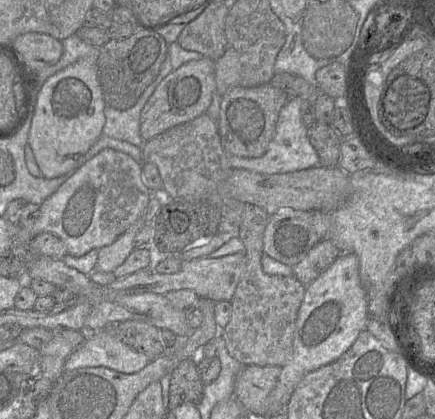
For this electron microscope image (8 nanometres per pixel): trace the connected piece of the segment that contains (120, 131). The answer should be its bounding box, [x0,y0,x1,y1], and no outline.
[103,81,159,148]

